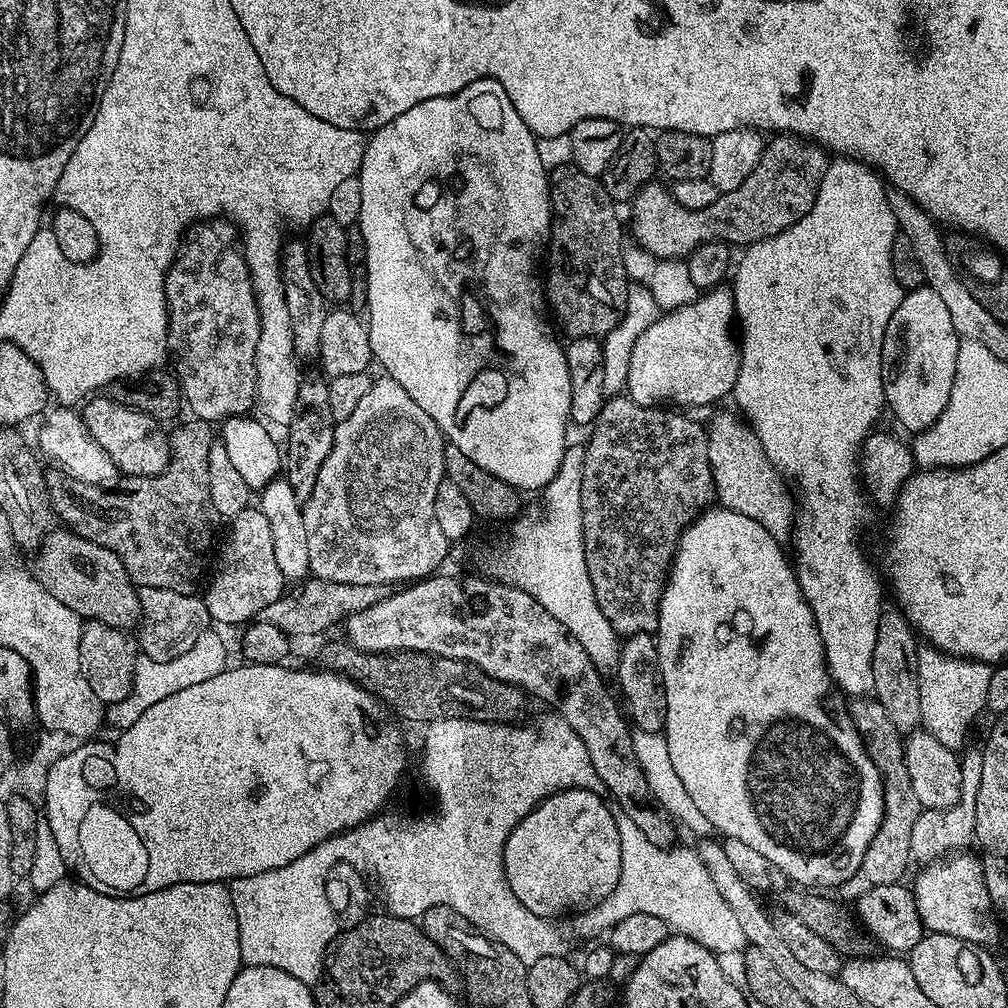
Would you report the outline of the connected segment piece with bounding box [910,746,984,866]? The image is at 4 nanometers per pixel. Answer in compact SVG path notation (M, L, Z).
M971 746L963 749L959 757L962 770L961 798L949 809L923 809L918 814L918 822L914 822L914 831L910 833L910 850L912 860L920 866L927 866L937 860L945 859L959 853L969 843L973 843L976 835L976 803L978 802L978 786L982 786L983 751Z

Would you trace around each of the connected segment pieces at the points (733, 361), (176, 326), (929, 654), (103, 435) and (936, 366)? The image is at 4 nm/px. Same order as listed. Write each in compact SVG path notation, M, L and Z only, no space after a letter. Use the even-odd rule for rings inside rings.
M728 286L707 289L690 304L657 316L630 354L627 395L647 408L712 404L731 393L740 369L740 344L732 337L736 303Z
M213 218L211 220L201 220L199 224L193 224L182 237L182 243L177 251L176 257L172 259L172 265L168 268L168 273L164 279L164 297L168 307L168 356L170 364L174 369L174 375L180 381L180 395L183 403L186 405L193 417L198 420L209 422L223 422L231 416L243 416L251 413L256 404L256 347L260 337L260 311L256 305L256 291L252 289L252 275L248 269L248 263L244 260L242 251L242 241L240 233L231 220L223 218ZM228 340L236 349L231 352L228 349Z
M935 646L917 647L918 694L922 698L923 731L929 732L950 751L959 753L965 747L972 719L986 708L986 686L992 677L993 665L980 660L952 656Z
M108 394L93 395L83 405L82 415L90 438L94 438L94 442L98 442L98 446L102 446L106 454L110 454L110 462L114 462L117 473L124 475L125 472L125 477L128 478L153 476L168 464L169 433L161 421L150 418L130 406L122 406Z
M927 286L905 291L898 310L894 310L894 318L890 318L890 326L886 326L882 342L882 386L887 411L896 415L897 422L909 434L932 428L942 410L946 410L946 402L950 402L950 386L954 386L954 366L958 366L959 345L954 322L950 322L950 313L942 298L938 298L938 294Z

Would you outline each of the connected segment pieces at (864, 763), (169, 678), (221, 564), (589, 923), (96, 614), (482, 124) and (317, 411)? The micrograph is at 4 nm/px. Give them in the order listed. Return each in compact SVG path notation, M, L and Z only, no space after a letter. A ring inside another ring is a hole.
M712 506L701 512L680 535L680 543L676 546L676 556L672 559L672 570L668 574L668 582L664 586L664 593L660 599L660 617L654 633L656 649L658 650L658 662L662 670L662 682L666 690L666 706L668 707L662 735L670 746L670 759L672 759L674 770L677 772L679 780L682 781L682 786L686 786L686 791L690 793L690 798L694 802L695 815L698 814L706 823L713 824L720 831L719 835L721 837L738 838L738 842L746 842L746 846L758 850L758 854L762 854L768 861L774 862L774 866L778 866L778 870L782 870L782 874L786 874L793 885L803 886L808 890L832 890L835 889L836 885L846 882L846 878L850 878L860 870L860 863L866 854L866 846L870 846L874 834L878 834L878 826L884 817L884 779L880 777L880 772L874 766L870 754L864 748L864 739L861 738L854 726L852 714L845 697L838 691L835 680L828 672L822 638L818 634L814 614L802 594L800 583L796 577L796 569L790 563L789 553L787 556L783 550L782 544L771 536L770 531L766 530L765 526L754 522L753 518L748 518L745 514L736 513L734 510L723 506Z
M215 630L202 633L198 642L194 642L194 646L190 646L190 650L186 650L186 654L171 659L168 663L158 663L149 656L137 655L130 694L126 694L126 698L122 698L122 702L107 705L107 723L113 724L116 730L134 726L134 722L138 722L138 718L142 718L142 714L146 714L146 710L150 706L154 706L154 702L162 702L162 698L170 698L171 693L186 690L186 686L194 686L198 682L207 682L208 679L214 678L214 674L223 672L226 667L224 659L227 656L224 640Z
M250 506L242 514L231 517L228 537L220 548L220 561L216 564L216 573L208 584L208 593L202 599L208 607L209 617L220 624L247 625L257 619L260 612L270 602L285 595L286 581L282 570L278 570L278 561L274 559L274 534L270 534L270 522L259 507Z
M613 807L612 813L614 826L618 826L618 842L622 842L622 874L618 874L618 886L614 886L614 890L610 890L602 902L587 909L586 914L575 917L577 920L572 924L574 935L603 937L606 930L622 922L622 918L630 918L630 914L650 914L653 918L662 918L673 933L689 936L717 956L743 952L749 947L746 933L734 910L730 910L726 898L718 894L718 886L714 886L714 878L710 878L695 847L654 846L634 826L633 819L625 810Z
M60 526L40 545L38 555L35 580L54 594L62 606L70 606L85 621L97 620L111 628L129 630L139 625L140 594L114 550L106 550L106 546L98 546L98 542L90 542L90 538L82 538L77 532Z
M490 79L475 80L449 96L418 102L418 106L410 106L406 114L398 114L398 118L386 122L386 126L375 129L367 137L358 173L362 182L362 214L358 223L365 238L363 267L368 279L366 323L375 363L380 363L390 379L398 382L398 386L434 418L447 443L456 444L466 458L474 458L482 470L513 484L517 490L542 490L556 477L566 447L564 435L570 429L570 370L566 370L565 345L556 341L553 325L544 321L546 292L541 277L540 280L536 277L536 255L539 252L541 255L548 243L553 202L549 192L549 169L536 164L540 160L540 148L536 144L539 144L537 137L532 135L526 122L518 118L514 102L510 102L500 83Z
M308 378L301 379L300 389L298 390L298 398L294 402L294 418L286 426L288 432L288 448L286 444L286 451L282 456L282 472L288 481L288 485L294 490L294 494L299 498L306 498L314 490L314 482L318 480L318 470L322 470L322 462L326 462L326 454L330 454L330 446L334 446L334 434L336 433L337 421L334 414L330 414L330 394L328 393L328 380L319 378L320 380L308 380Z

